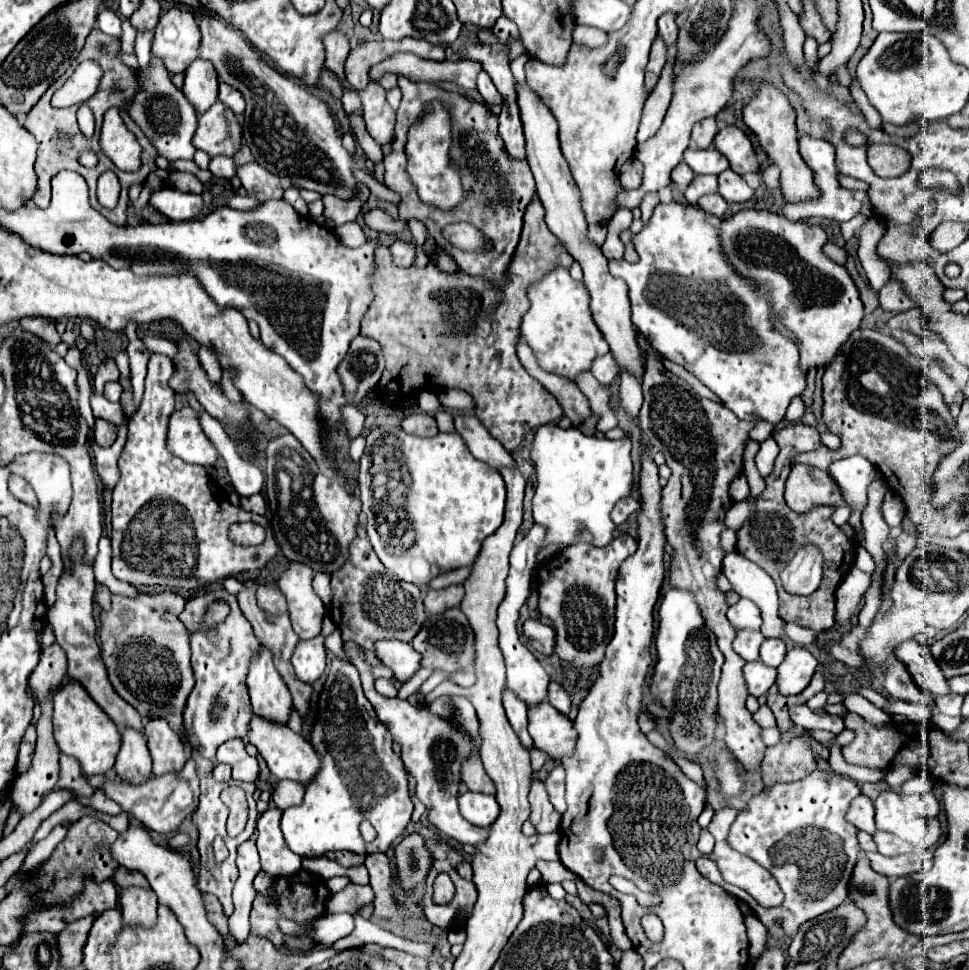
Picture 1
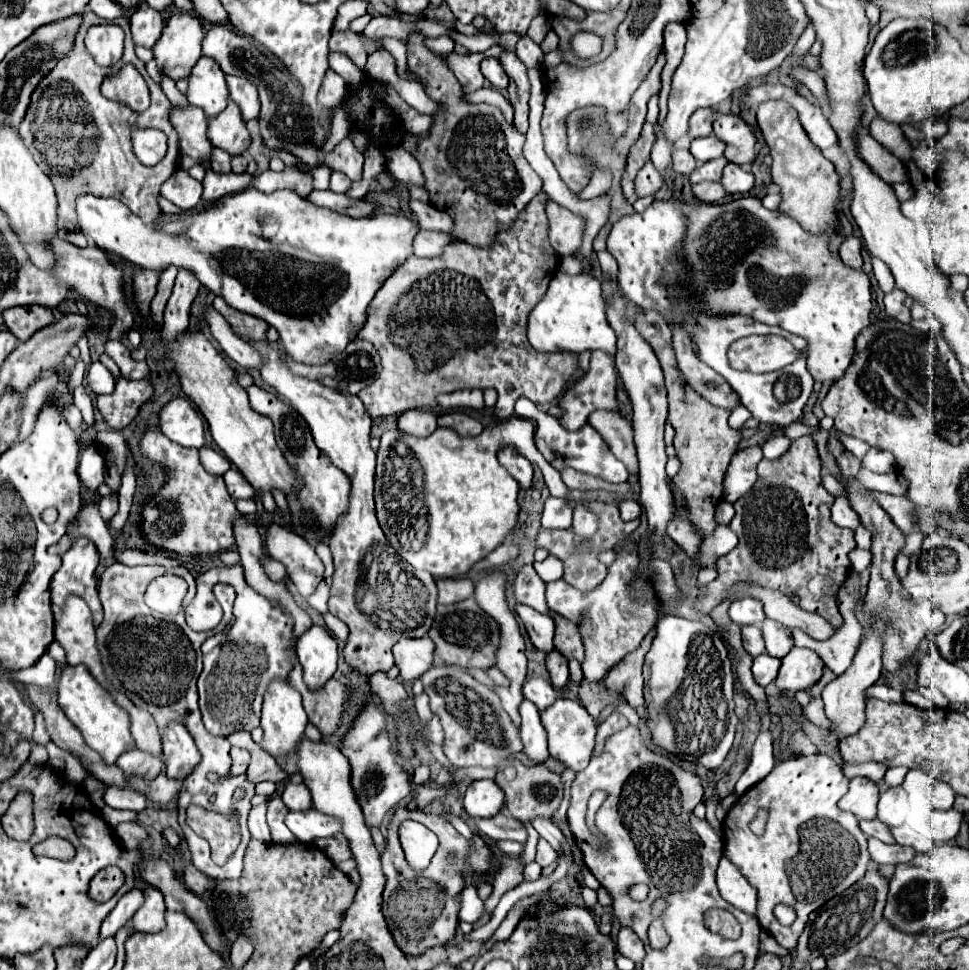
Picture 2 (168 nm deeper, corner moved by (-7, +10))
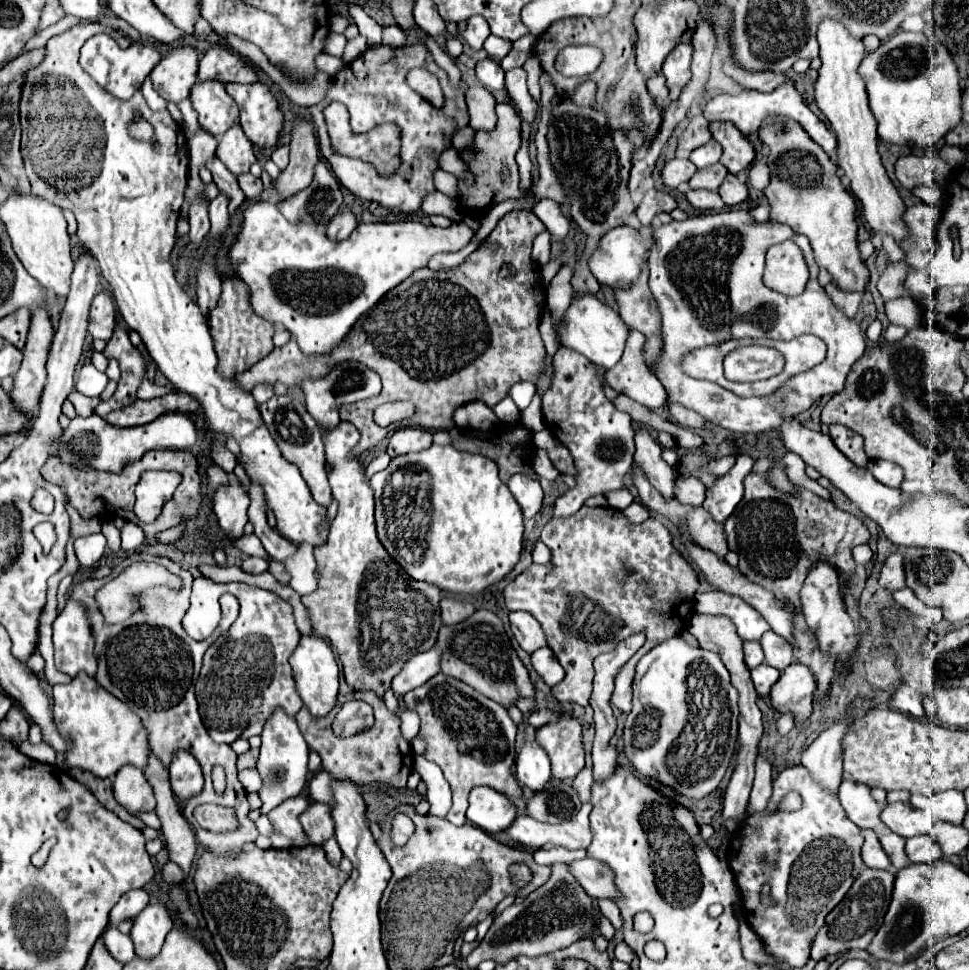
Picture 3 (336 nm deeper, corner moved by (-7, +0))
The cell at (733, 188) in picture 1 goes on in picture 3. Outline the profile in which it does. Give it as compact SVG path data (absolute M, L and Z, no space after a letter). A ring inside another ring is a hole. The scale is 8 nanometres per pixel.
M729 173L725 177L725 181L721 183L721 187L719 187L719 195L721 195L721 199L723 199L723 203L727 207L737 205L737 203L741 203L741 201L747 199L747 185L739 183L739 179Z

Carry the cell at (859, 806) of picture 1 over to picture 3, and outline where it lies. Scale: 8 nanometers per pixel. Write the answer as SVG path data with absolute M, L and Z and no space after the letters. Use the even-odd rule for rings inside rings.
M843 781L837 793L847 817L861 829L869 827L879 834L885 834L889 830L884 823L881 823L881 811L883 807L871 797L871 789L853 783L853 781Z

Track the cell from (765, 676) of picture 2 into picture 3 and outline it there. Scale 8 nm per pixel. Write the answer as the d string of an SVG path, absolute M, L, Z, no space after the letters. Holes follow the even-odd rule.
M761 663L761 665L755 667L755 669L751 669L751 679L753 679L755 689L757 689L757 693L759 693L761 697L769 695L771 687L773 687L773 683L779 679L779 675L781 675L781 673L779 673L777 669L773 669L773 667L765 665L765 663Z

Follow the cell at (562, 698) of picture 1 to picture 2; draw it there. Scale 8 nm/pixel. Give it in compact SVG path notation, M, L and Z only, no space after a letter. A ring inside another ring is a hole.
M557 649L547 655L547 669L551 675L551 685L555 689L563 689L569 681L569 667L567 667L567 659Z

